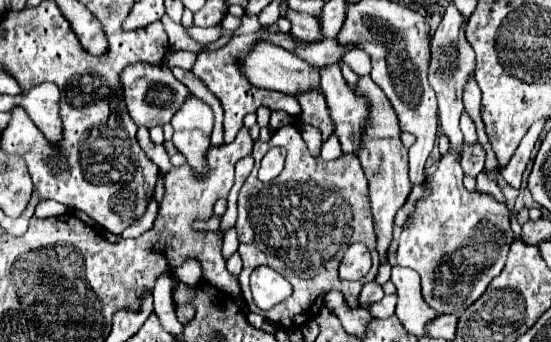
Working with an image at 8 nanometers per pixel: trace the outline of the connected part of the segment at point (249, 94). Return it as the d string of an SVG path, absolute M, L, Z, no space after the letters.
M261 33L233 37L225 47L217 49L217 51L207 51L207 53L198 54L196 62L193 65L192 72L194 75L199 77L199 79L211 89L211 93L219 99L223 111L225 111L225 123L223 123L225 143L231 143L231 141L235 139L235 135L237 135L239 129L243 127L243 117L245 117L247 113L255 113L255 111L257 111L259 107L263 107L263 105L269 107L271 111L281 109L281 111L289 113L291 117L299 117L299 115L301 115L301 107L299 107L299 101L297 101L295 97L251 85L249 79L245 77L245 73L237 67L237 65L239 65L237 59L243 59L243 57L249 53L251 45L253 45L253 43L261 43L261 41L267 41Z

